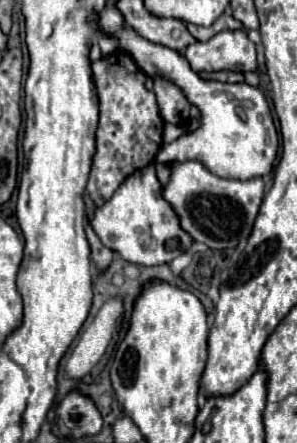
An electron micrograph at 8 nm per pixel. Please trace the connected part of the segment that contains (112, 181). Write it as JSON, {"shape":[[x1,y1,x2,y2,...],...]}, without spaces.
{"shape":[[118,49,112,57,94,61,92,75,96,81,100,119,86,191,96,205,104,205,130,173,154,161,154,155,162,145,164,121,160,119,160,113,156,119,156,97,144,87,146,75,128,53]]}

